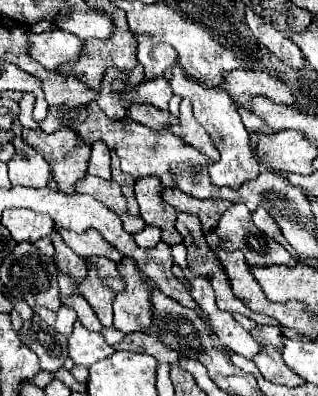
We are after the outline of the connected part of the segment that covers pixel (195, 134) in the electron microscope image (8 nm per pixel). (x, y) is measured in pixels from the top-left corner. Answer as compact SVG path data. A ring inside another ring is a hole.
M182 100L180 104L180 124L170 126L169 129L174 135L182 138L186 144L192 144L200 152L204 152L204 156L208 156L212 162L220 160L220 152L212 144L210 134L194 118L194 110L192 110L192 102L190 100Z

